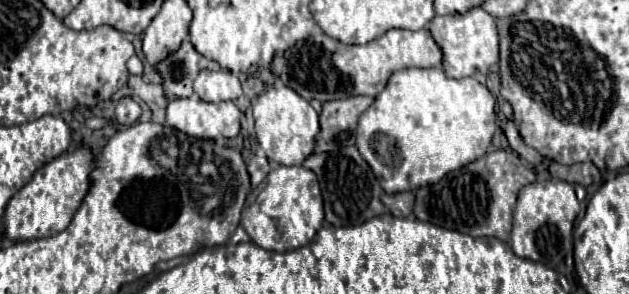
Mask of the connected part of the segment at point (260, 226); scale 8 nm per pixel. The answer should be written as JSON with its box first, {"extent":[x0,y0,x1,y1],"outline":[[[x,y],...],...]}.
{"extent":[240,158,324,252],"outline":[[[269,158],[268,166],[270,174],[266,174],[256,188],[251,186],[251,191],[256,194],[250,193],[246,198],[240,220],[242,228],[254,244],[272,252],[288,252],[310,244],[324,222],[324,208],[316,174],[302,168],[302,165],[282,166]]]}

